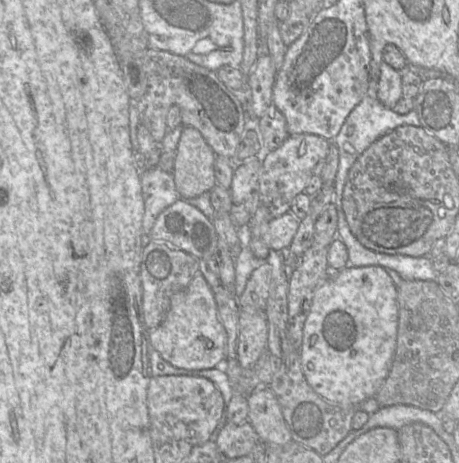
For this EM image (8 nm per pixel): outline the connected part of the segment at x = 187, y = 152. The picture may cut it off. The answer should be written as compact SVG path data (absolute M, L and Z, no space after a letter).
M184 126L177 145L172 175L180 198L190 199L209 192L216 185L215 153L201 133Z

